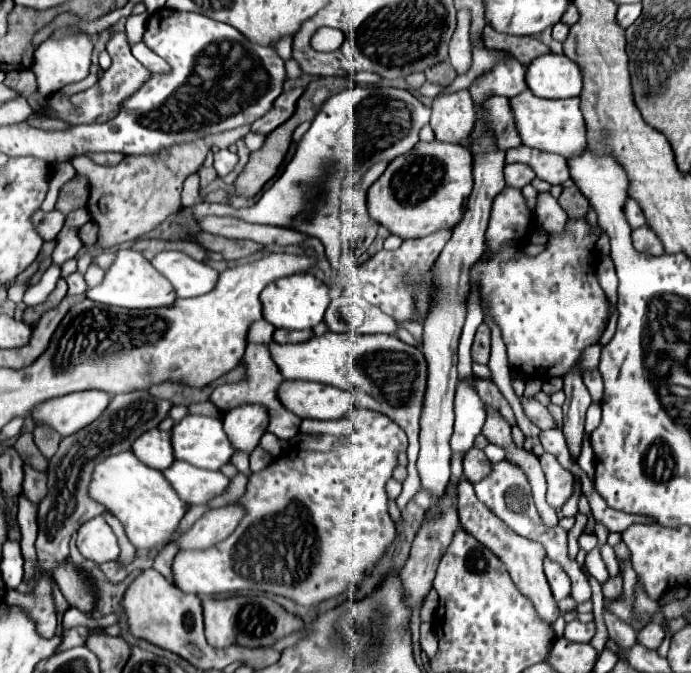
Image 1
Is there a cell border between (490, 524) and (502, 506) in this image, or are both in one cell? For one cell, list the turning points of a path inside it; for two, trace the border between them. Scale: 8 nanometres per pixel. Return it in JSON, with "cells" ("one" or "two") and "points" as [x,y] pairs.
{"cells":"two","points":[[473,484],[476,497],[486,507],[489,507],[518,535],[541,543],[545,547],[547,556]]}

